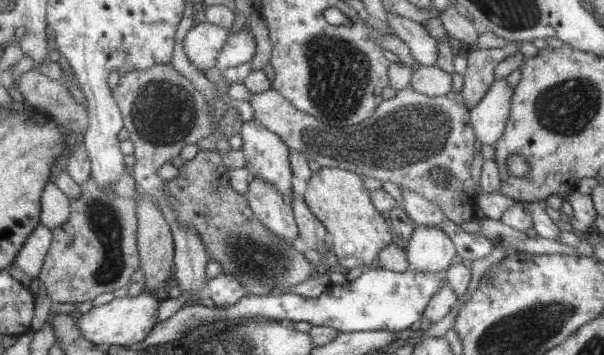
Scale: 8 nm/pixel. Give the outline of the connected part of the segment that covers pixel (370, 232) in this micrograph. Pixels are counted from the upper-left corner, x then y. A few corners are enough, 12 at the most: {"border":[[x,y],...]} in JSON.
{"border":[[320,167],[303,200],[338,269],[367,267],[395,240],[362,178]]}

